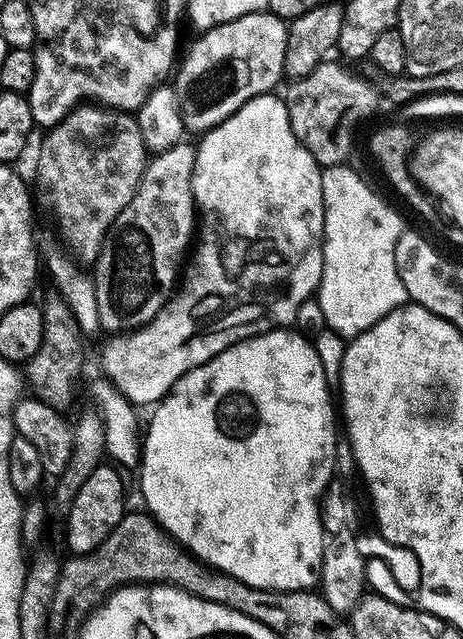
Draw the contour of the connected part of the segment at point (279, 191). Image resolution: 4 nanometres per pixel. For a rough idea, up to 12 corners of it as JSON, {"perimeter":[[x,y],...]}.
{"perimeter":[[285,98],[196,143],[196,246],[102,351],[157,405],[289,328],[322,280],[322,168]]}

